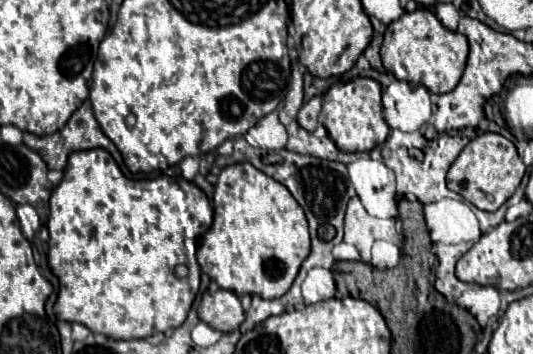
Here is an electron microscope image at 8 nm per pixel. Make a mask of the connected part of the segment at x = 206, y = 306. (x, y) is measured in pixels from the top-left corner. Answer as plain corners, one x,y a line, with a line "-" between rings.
216,290
216,292
204,292
198,316
202,322
206,322
218,332
232,332
242,324
244,310
234,292

